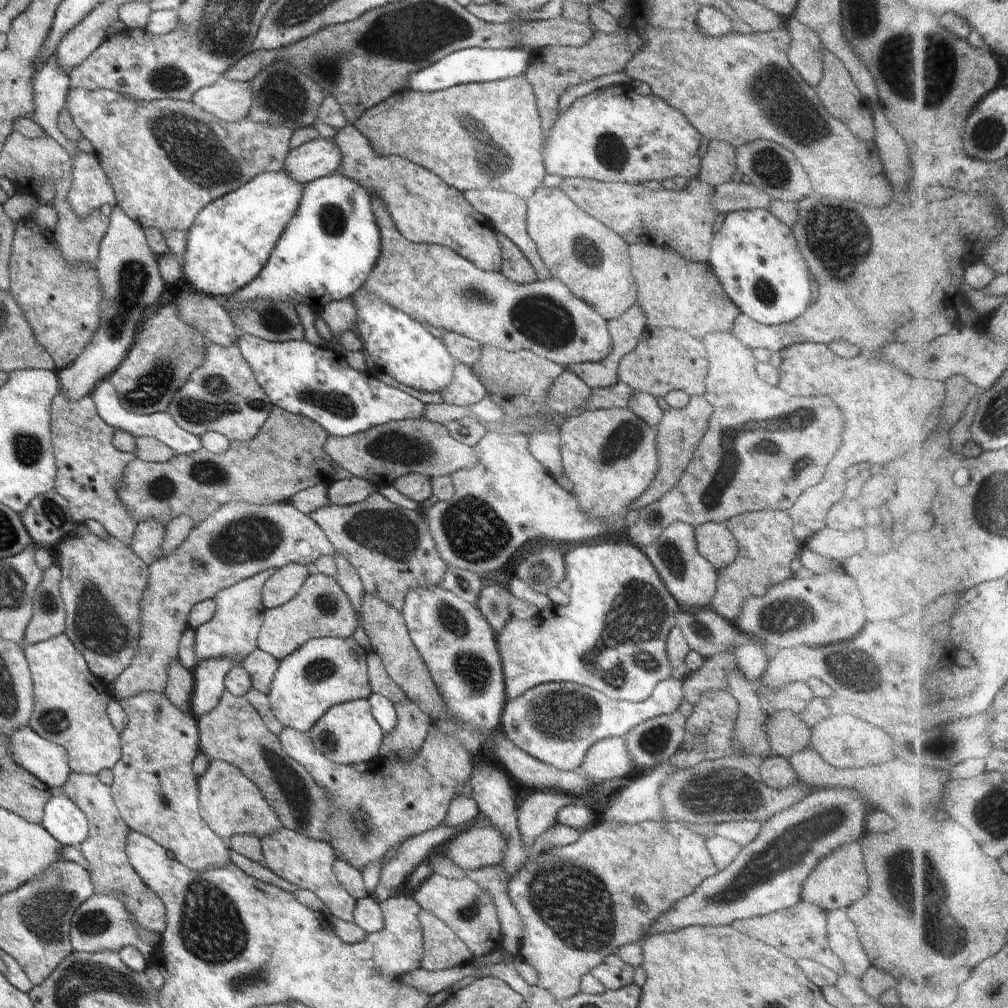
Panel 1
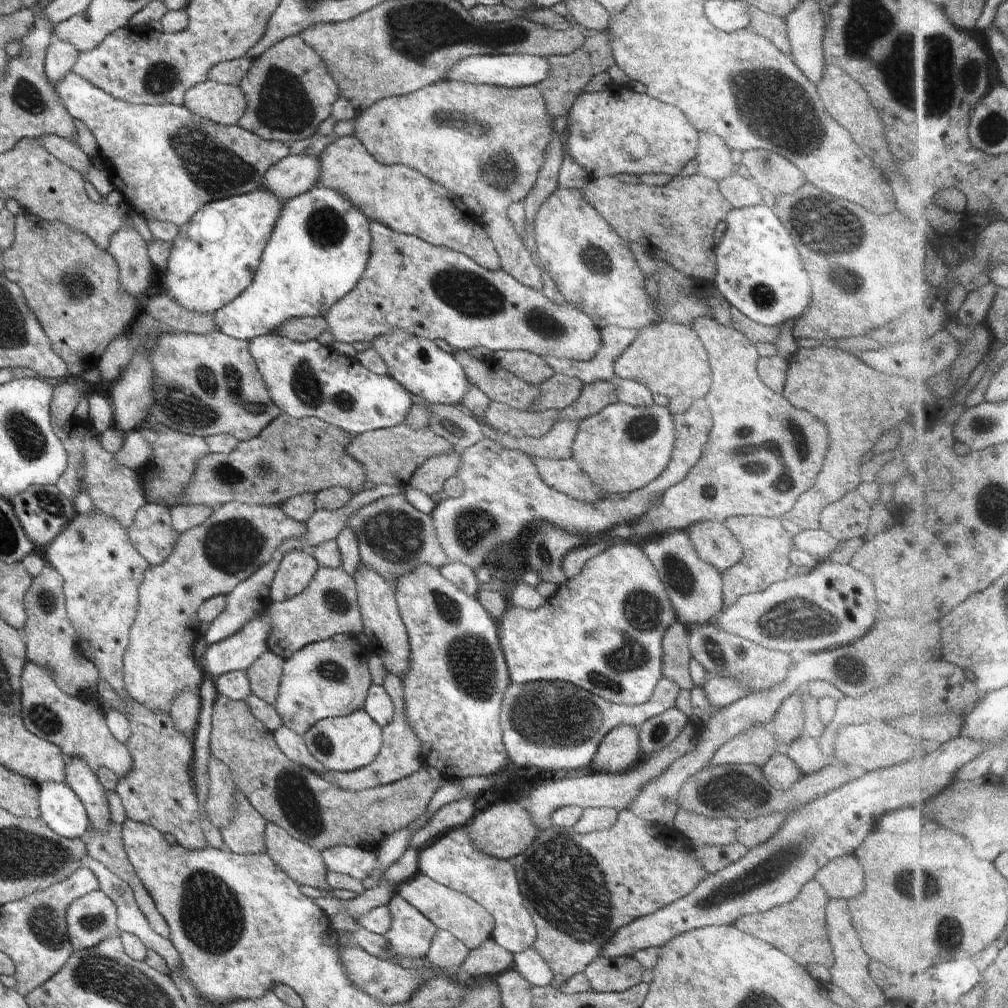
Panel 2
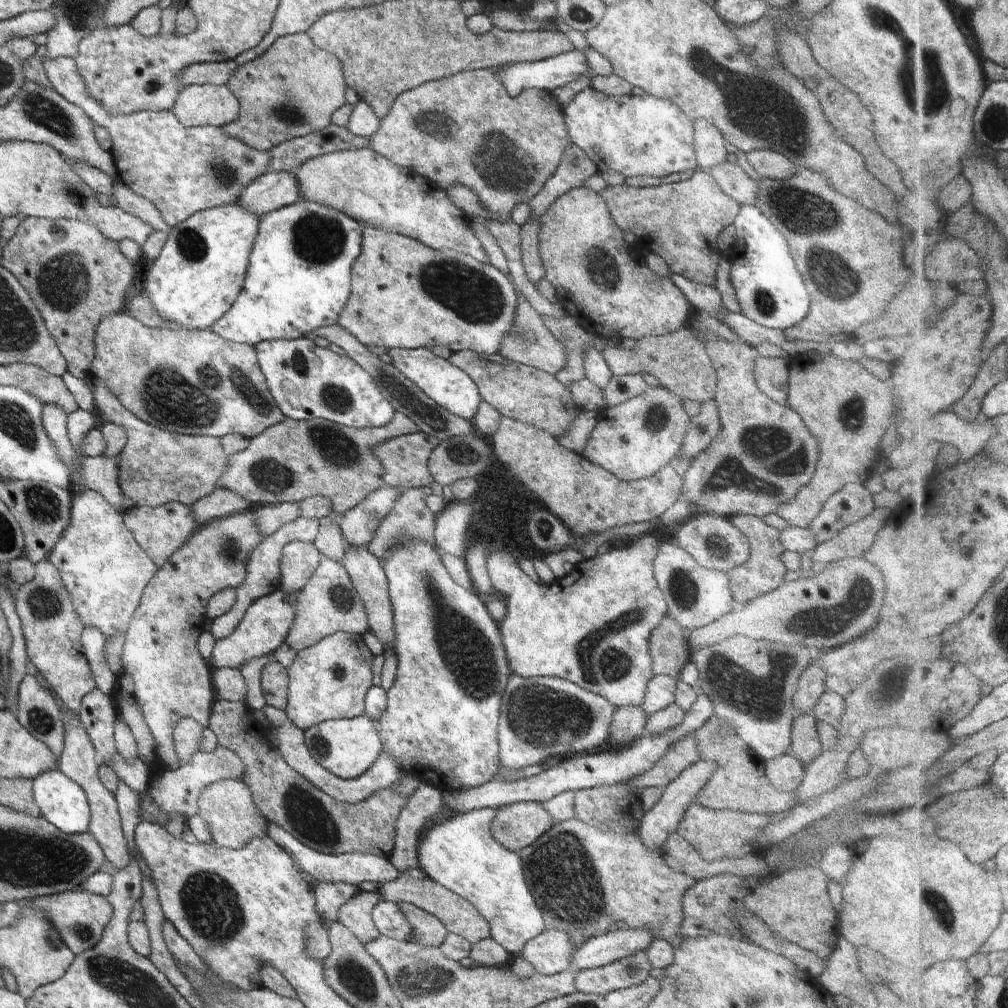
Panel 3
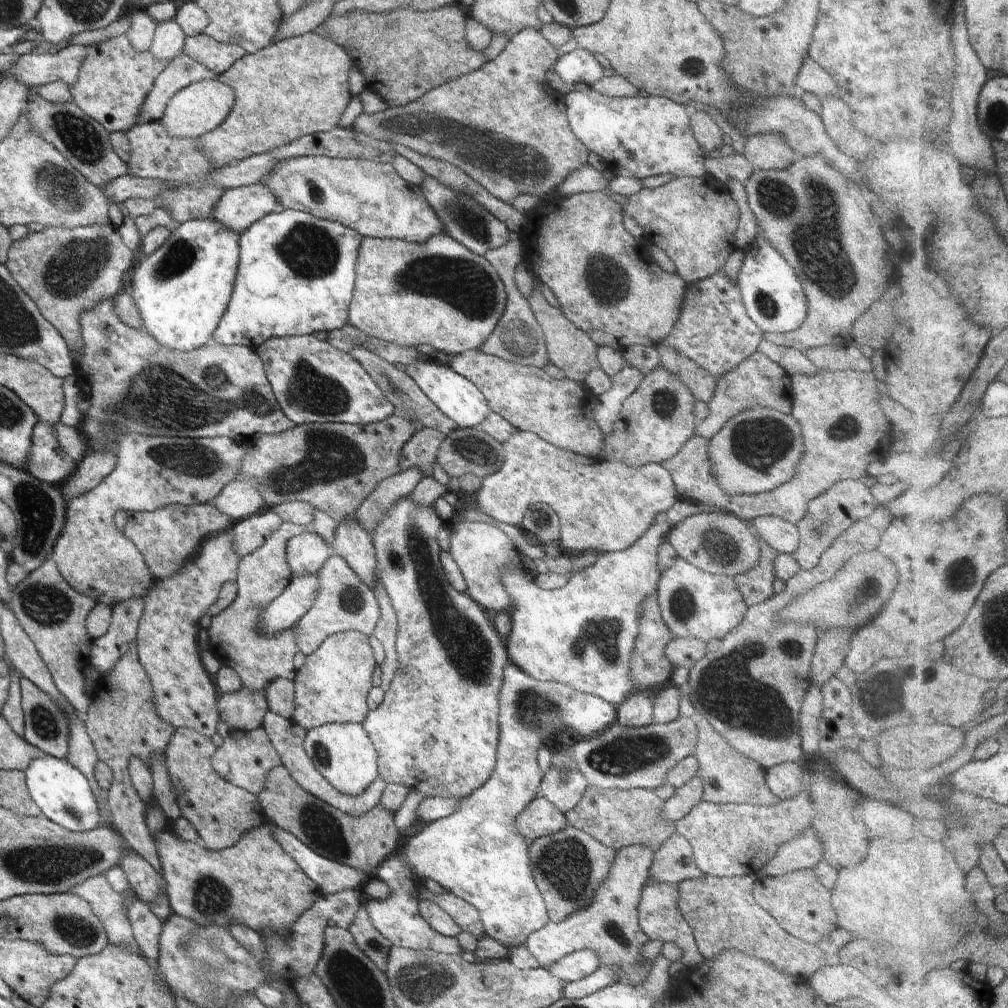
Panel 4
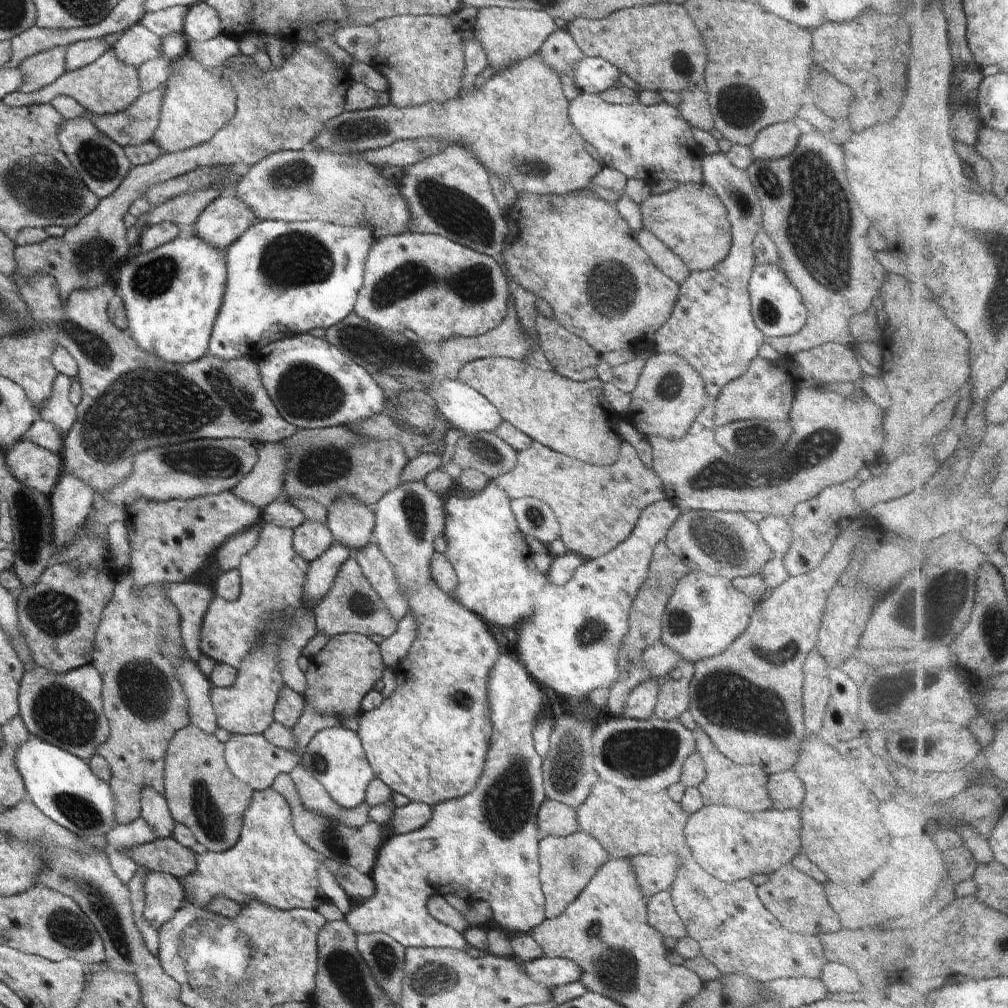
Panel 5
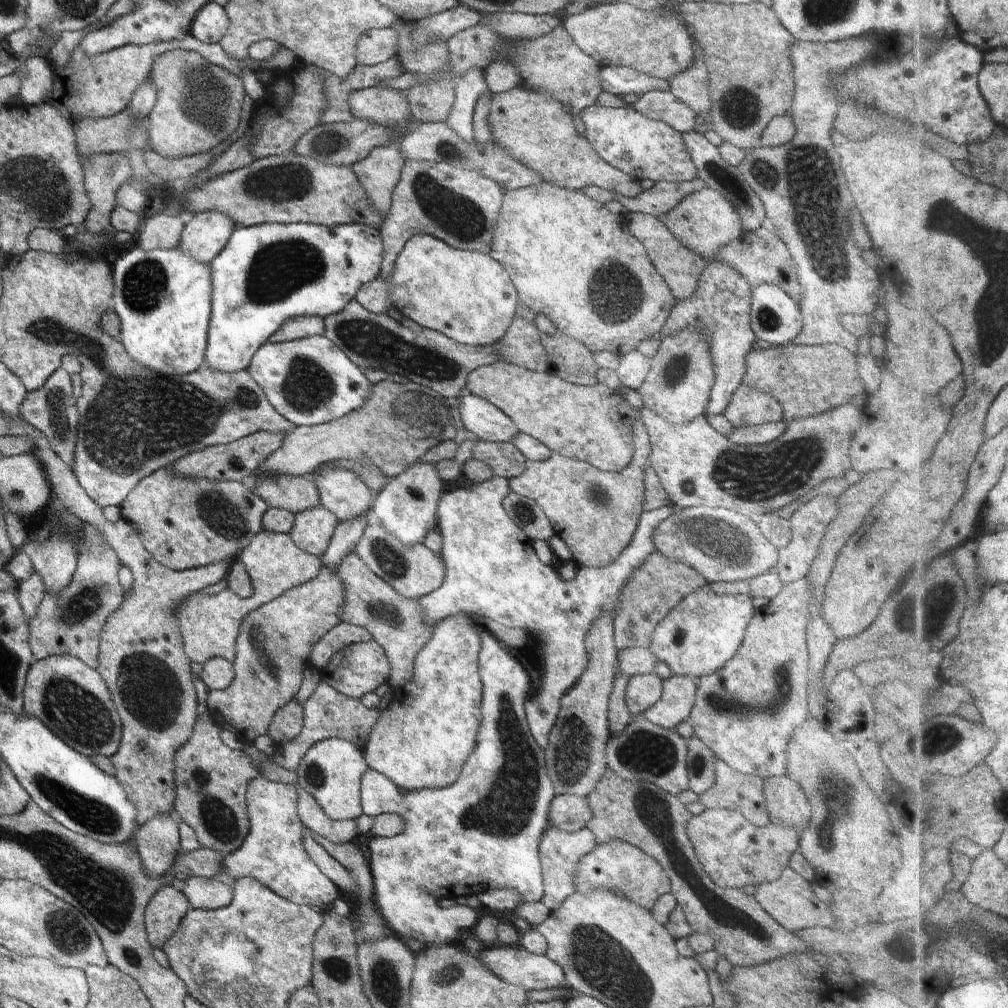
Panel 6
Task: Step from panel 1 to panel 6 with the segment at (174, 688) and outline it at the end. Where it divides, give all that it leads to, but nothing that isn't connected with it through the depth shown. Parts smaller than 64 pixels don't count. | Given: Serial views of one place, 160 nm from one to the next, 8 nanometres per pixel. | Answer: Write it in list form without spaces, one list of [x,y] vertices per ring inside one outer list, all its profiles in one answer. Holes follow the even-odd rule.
[[[208,714],[197,717],[190,738],[176,751],[175,756],[175,814],[178,820],[188,823],[195,830],[199,843],[207,849],[227,855],[236,852],[249,831],[247,813],[247,784],[259,775],[249,756],[240,749],[231,749],[220,739],[220,728]]]

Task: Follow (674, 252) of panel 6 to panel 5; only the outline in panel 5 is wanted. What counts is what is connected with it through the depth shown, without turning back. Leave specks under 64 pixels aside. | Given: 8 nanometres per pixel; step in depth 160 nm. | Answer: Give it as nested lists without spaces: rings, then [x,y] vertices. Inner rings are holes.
[[[646,227],[636,231],[638,244],[644,249],[644,252],[650,257],[650,260],[663,272],[668,278],[677,282],[680,286],[688,278],[690,270],[684,261],[676,256],[659,238],[656,238]]]

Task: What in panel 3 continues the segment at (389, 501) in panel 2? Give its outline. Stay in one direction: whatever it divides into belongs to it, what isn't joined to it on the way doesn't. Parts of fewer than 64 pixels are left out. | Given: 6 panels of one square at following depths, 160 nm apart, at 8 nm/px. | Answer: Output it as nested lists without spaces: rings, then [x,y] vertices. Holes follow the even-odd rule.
[[[419,487],[405,489],[396,501],[394,508],[384,517],[380,523],[378,530],[375,532],[373,539],[368,544],[372,549],[372,554],[380,560],[388,552],[388,549],[396,543],[404,543],[407,545],[413,540],[425,540],[435,549],[435,517],[436,514],[430,511],[425,503],[426,494]]]

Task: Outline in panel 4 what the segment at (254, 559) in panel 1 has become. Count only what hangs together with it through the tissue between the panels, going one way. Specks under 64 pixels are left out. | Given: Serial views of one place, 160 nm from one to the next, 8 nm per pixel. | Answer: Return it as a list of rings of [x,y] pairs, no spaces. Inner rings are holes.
[[[233,528],[212,535],[204,540],[198,552],[186,560],[180,572],[166,580],[157,580],[143,597],[143,615],[137,626],[137,655],[142,668],[147,672],[153,686],[155,709],[158,716],[170,723],[175,730],[180,727],[198,731],[211,737],[217,732],[219,712],[217,711],[218,690],[212,676],[204,669],[198,645],[197,620],[207,613],[208,608],[216,602],[220,589],[228,581],[237,579],[238,555],[233,548]]]

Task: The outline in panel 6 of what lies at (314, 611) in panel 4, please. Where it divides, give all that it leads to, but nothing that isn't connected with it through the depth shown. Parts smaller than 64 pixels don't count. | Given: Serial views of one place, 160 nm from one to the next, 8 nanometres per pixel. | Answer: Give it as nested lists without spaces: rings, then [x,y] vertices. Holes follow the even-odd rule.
[[[348,553],[338,564],[338,576],[345,584],[345,605],[341,612],[341,622],[363,626],[372,638],[385,650],[391,673],[389,686],[394,690],[406,684],[414,676],[414,663],[417,652],[429,641],[440,620],[427,621],[424,609],[415,599],[402,596],[382,577],[376,576],[360,560],[356,553]]]

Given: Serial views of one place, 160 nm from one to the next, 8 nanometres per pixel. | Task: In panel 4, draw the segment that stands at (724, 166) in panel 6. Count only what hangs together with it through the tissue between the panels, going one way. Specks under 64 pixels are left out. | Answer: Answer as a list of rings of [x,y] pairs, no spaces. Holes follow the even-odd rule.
[[[720,269],[704,280],[692,281],[685,285],[684,300],[679,319],[674,323],[672,330],[661,344],[688,357],[693,363],[700,365],[700,368],[718,379],[733,371],[740,363],[752,356],[757,351],[762,339],[763,332],[754,324],[754,321],[745,311],[737,280],[733,281]]]

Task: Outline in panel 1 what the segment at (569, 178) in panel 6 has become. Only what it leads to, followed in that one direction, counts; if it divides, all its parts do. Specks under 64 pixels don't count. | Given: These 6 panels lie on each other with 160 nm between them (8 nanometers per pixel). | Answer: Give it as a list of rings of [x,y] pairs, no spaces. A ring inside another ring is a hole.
[[[525,76],[455,85],[430,93],[401,91],[367,109],[353,126],[370,140],[378,156],[394,154],[418,164],[440,176],[448,185],[454,185],[458,191],[494,188],[512,192],[526,201],[536,189],[544,186],[546,174],[541,153],[544,144],[542,122],[537,99]],[[492,144],[500,152],[492,152]],[[500,232],[496,233],[502,244],[502,266],[500,272],[516,284],[531,284],[539,281],[532,264],[524,254]]]

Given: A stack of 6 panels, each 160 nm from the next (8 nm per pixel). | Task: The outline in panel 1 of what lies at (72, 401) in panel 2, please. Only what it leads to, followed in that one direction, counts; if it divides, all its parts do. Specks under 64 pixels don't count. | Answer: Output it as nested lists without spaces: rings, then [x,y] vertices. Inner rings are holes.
[[[115,205],[112,210],[94,264],[102,288],[98,330],[92,336],[92,342],[70,367],[56,371],[58,383],[62,384],[62,394],[68,396],[68,400],[80,400],[82,396],[89,396],[100,380],[107,379],[114,373],[134,343],[134,336],[144,321],[144,310],[156,305],[166,290],[160,277],[158,256],[148,246],[143,227],[128,218],[118,206]]]

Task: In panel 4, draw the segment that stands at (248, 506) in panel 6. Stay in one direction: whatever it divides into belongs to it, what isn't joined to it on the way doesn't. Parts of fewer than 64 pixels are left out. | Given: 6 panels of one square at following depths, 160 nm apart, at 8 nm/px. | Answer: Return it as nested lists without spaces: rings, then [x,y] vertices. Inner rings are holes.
[[[176,503],[155,511],[128,512],[128,521],[122,531],[136,545],[156,581],[163,581],[180,572],[183,564],[198,552],[204,540],[232,528],[234,524],[232,518],[220,512],[212,503]],[[132,597],[124,602],[113,606],[112,620],[108,632],[93,642],[93,648],[90,651],[89,662],[99,672],[99,675],[107,675],[113,664],[119,659],[120,655],[127,653],[128,645],[137,638],[137,626],[142,618],[143,597]]]

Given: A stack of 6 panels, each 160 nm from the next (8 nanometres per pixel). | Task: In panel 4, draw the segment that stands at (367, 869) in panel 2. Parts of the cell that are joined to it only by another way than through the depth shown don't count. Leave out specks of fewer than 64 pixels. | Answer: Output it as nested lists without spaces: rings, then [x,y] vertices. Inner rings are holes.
[[[508,662],[503,668],[503,683],[498,695],[499,743],[496,766],[486,784],[477,788],[470,796],[460,799],[457,809],[448,816],[428,824],[412,838],[407,837],[399,844],[398,850],[385,858],[374,870],[371,877],[382,880],[390,888],[386,900],[365,899],[365,911],[374,928],[393,945],[405,949],[432,949],[437,953],[461,955],[464,950],[455,936],[446,936],[434,930],[420,916],[417,889],[424,886],[424,879],[438,882],[446,891],[473,904],[480,913],[485,934],[510,949],[524,945],[528,935],[541,929],[549,920],[547,905],[532,874],[528,854],[529,843],[516,828],[517,816],[534,800],[539,790],[542,774],[537,770],[537,750],[546,738],[557,736],[566,729],[573,737],[592,738],[616,722],[617,707],[600,697],[578,692],[575,688],[556,681],[539,681],[522,672],[514,663]],[[274,824],[273,835],[280,846],[300,865],[300,868],[321,888],[322,893],[337,893],[360,888],[366,881],[365,872],[320,856],[293,834]]]

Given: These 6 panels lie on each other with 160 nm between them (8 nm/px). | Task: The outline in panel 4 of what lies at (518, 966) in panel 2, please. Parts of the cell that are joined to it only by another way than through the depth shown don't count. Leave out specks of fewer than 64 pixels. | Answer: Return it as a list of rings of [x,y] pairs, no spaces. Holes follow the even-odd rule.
[[[696,776],[677,788],[672,798],[666,799],[661,817],[674,824],[684,818],[697,804],[704,801],[701,779]],[[630,845],[620,852],[615,852],[616,860],[612,863],[604,882],[594,892],[592,904],[575,910],[562,921],[549,920],[541,929],[531,932],[525,945],[532,956],[536,957],[540,967],[547,970],[548,966],[564,955],[576,951],[592,951],[599,960],[599,968],[619,971],[614,983],[637,987],[646,982],[653,962],[645,959],[641,951],[651,938],[640,928],[638,905],[641,890],[648,882],[648,869],[655,852],[648,846],[640,845]]]

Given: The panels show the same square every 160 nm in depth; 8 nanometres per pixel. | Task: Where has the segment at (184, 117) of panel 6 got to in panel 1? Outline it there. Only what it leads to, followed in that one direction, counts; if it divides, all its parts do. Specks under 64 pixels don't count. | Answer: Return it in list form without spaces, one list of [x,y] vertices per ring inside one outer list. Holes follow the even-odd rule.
[[[220,76],[215,84],[198,90],[191,102],[220,121],[237,122],[247,118],[254,104],[254,92],[249,82],[232,81]]]

